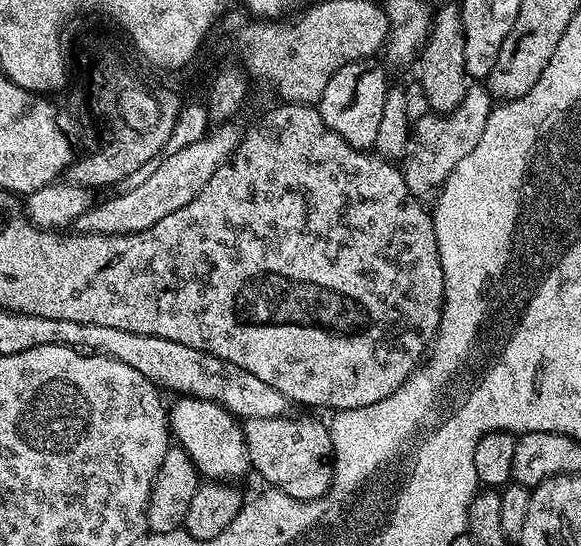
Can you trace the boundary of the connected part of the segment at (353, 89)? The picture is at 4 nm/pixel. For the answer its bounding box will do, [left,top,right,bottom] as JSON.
[316,59,388,151]

